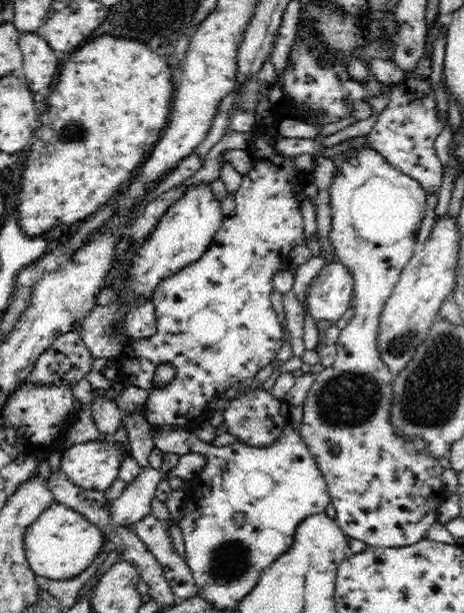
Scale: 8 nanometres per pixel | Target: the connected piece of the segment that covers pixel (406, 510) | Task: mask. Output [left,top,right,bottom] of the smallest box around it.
[297,144,447,548]

